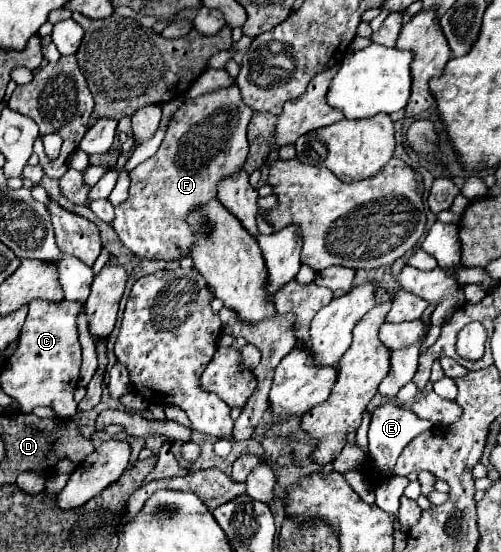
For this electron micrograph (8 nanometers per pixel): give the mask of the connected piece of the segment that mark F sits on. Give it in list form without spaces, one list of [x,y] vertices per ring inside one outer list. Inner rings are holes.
[[[229,86],[211,94],[203,94],[199,98],[185,100],[175,112],[173,122],[167,128],[167,134],[155,156],[139,164],[129,172],[131,188],[129,198],[115,206],[115,218],[111,222],[113,230],[121,238],[121,242],[139,258],[161,258],[161,260],[183,260],[193,250],[195,242],[207,238],[209,226],[203,224],[199,230],[193,230],[187,224],[187,216],[205,206],[207,202],[217,198],[217,186],[223,178],[237,174],[247,158],[249,142],[247,142],[247,124],[251,120],[251,108],[243,104],[241,92],[237,86]]]

